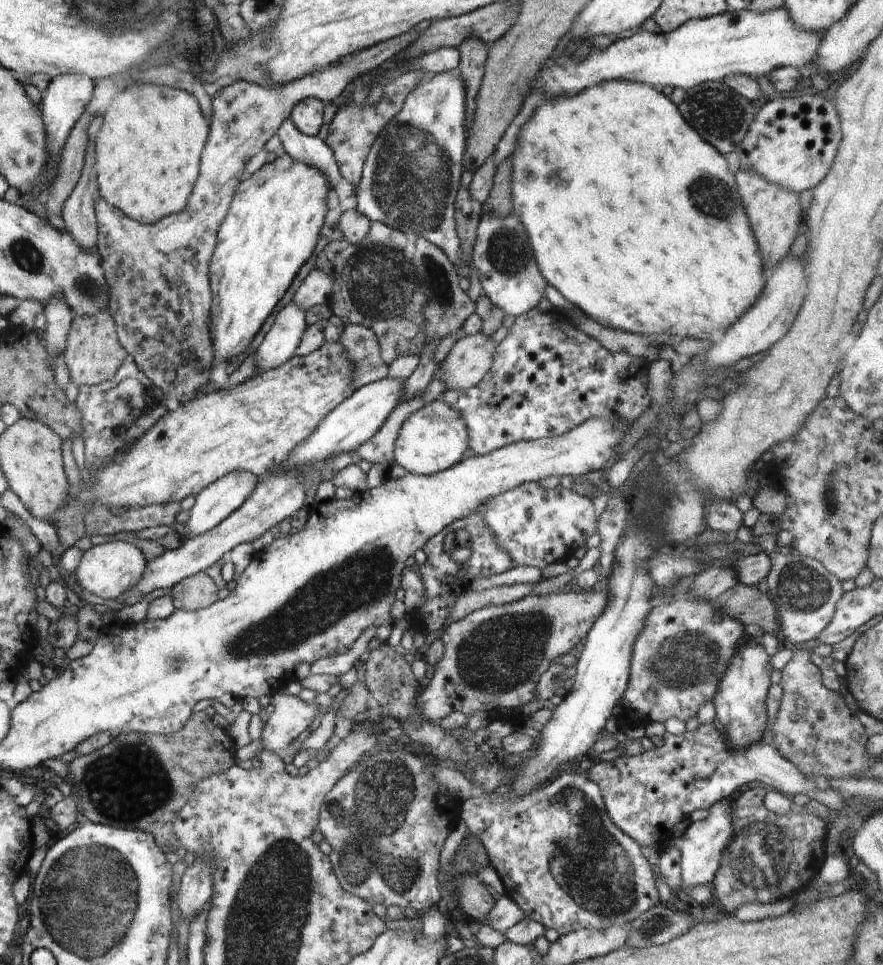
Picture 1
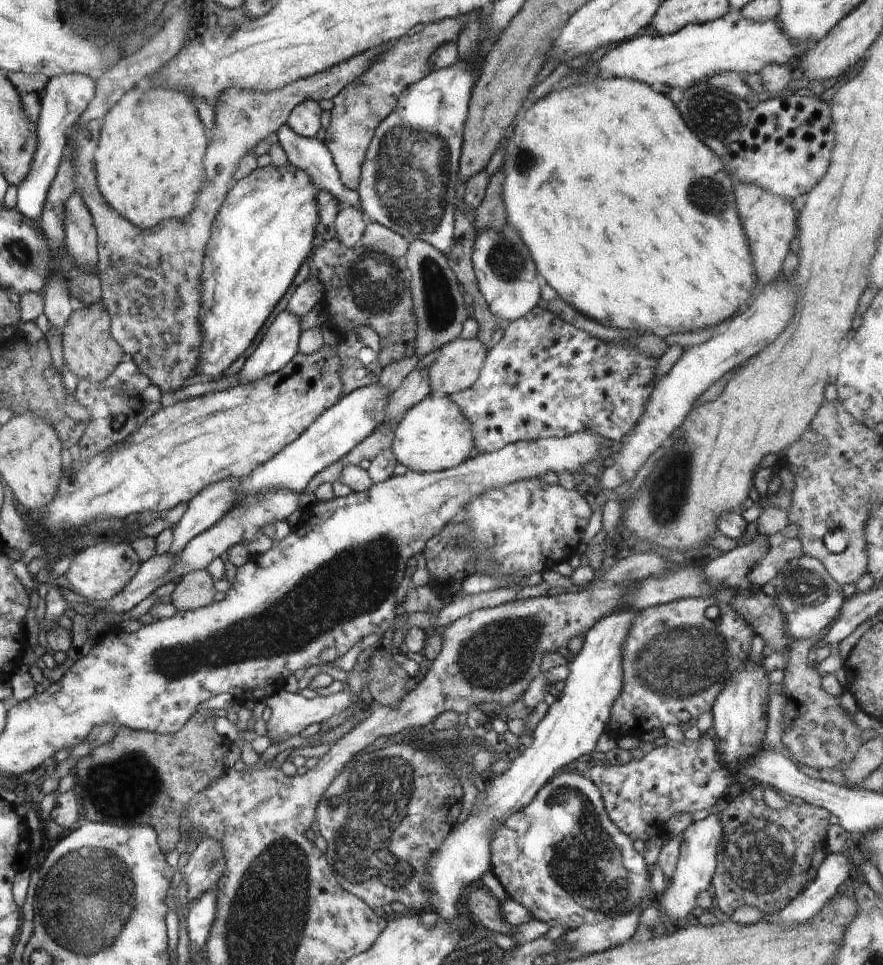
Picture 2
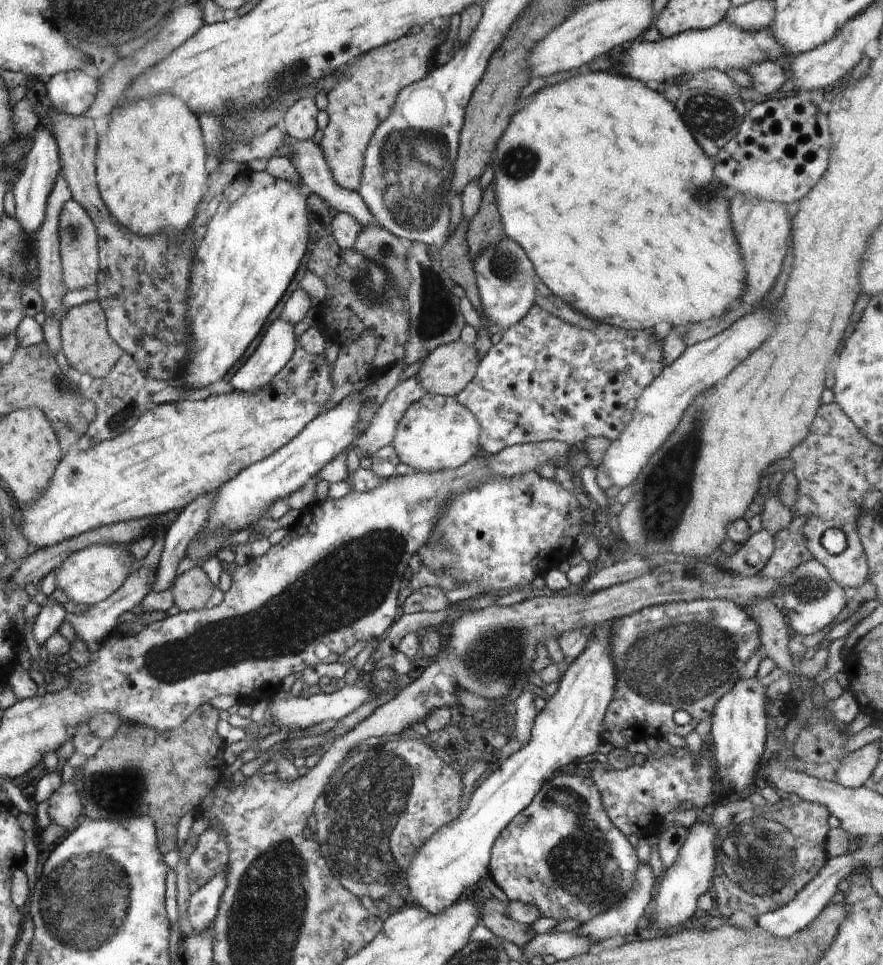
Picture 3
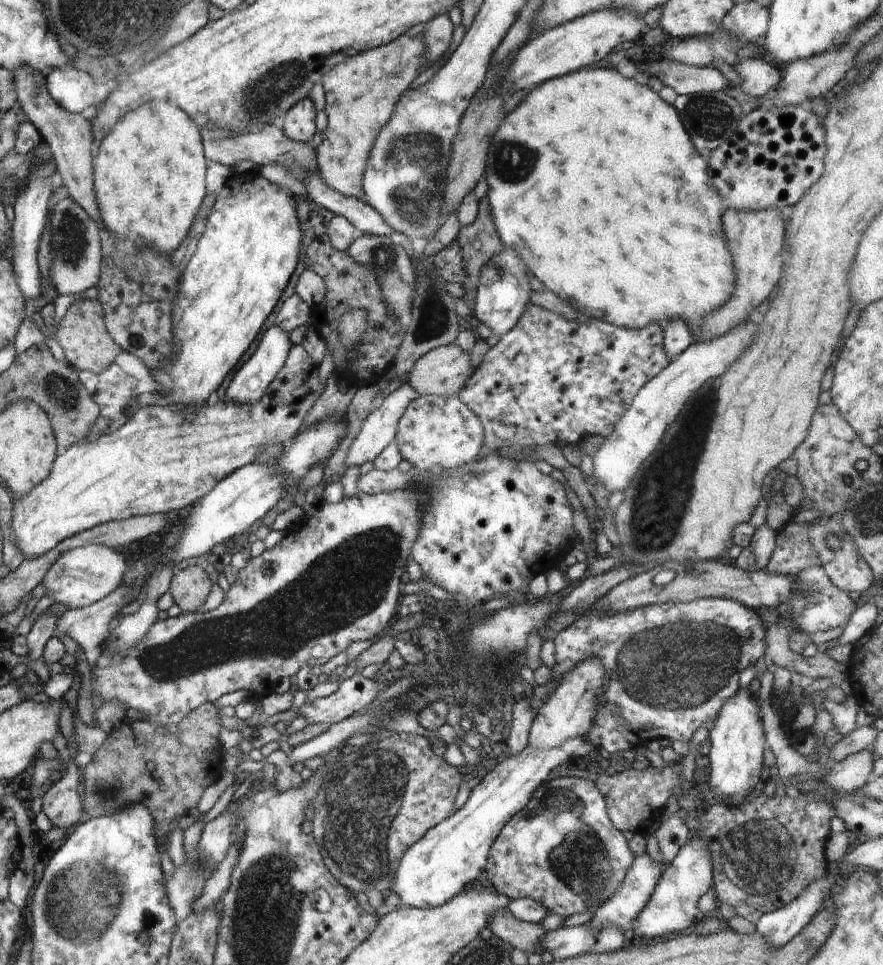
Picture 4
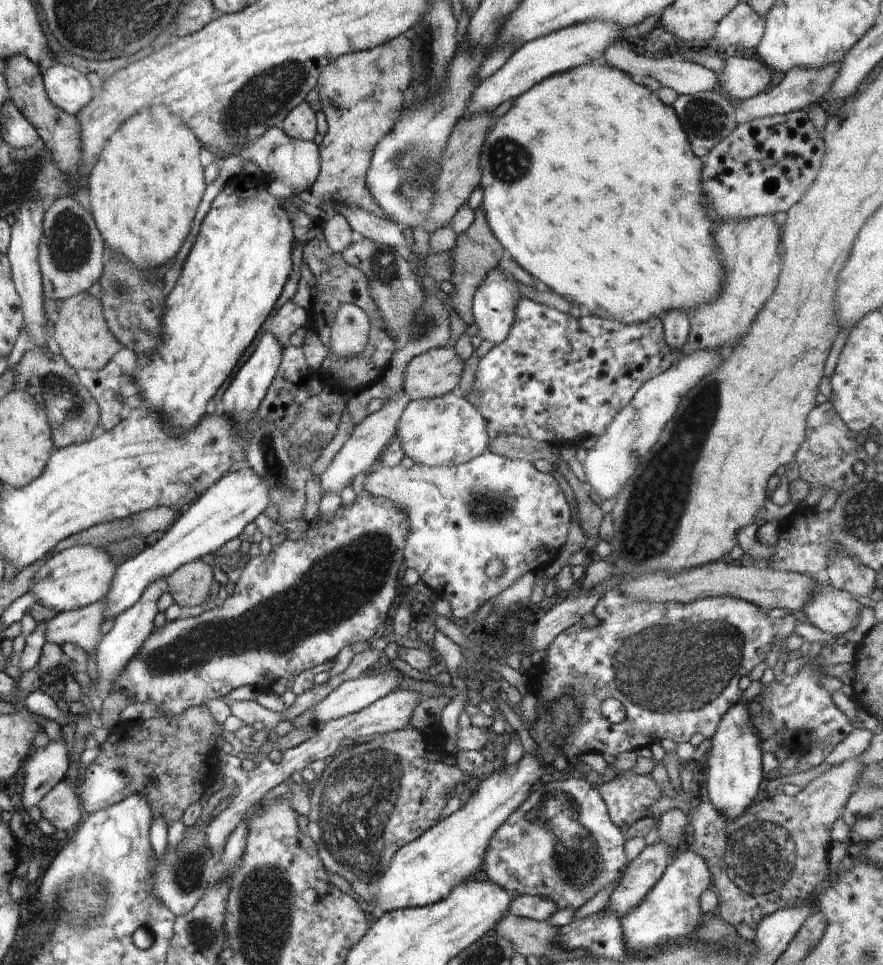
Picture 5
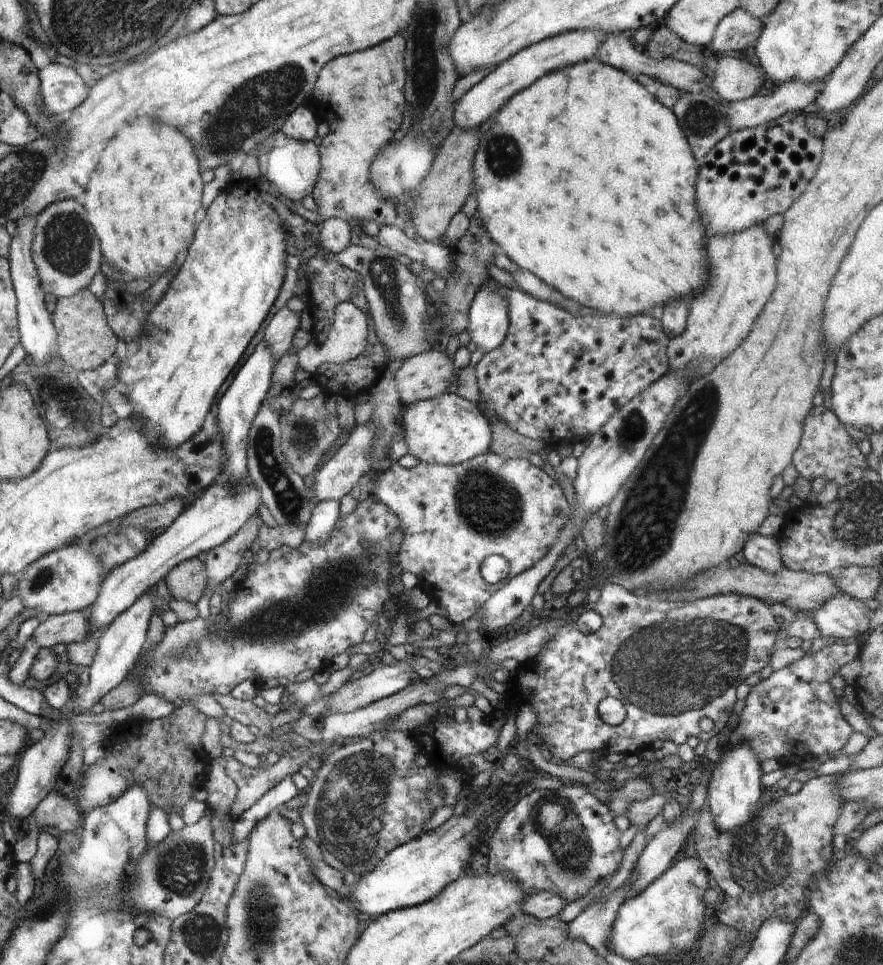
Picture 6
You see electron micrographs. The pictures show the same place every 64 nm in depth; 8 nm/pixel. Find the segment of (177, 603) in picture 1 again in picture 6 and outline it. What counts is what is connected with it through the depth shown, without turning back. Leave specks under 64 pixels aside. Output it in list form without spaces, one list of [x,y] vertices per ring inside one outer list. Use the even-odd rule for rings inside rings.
[[[198,557],[175,566],[166,576],[165,584],[172,599],[196,604],[208,584],[206,567]]]

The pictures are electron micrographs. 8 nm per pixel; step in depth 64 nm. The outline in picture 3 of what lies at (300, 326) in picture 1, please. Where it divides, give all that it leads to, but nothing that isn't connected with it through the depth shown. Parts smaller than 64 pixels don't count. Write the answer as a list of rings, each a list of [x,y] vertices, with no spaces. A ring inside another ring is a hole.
[[[280,317],[268,326],[260,346],[232,376],[232,392],[256,394],[266,388],[266,384],[292,359],[298,347],[294,328]]]

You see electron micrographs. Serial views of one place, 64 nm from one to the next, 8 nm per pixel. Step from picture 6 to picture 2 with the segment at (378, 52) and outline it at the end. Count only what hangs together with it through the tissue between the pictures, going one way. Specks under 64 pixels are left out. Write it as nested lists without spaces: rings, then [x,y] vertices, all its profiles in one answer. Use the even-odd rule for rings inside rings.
[[[466,14],[463,17],[427,23],[414,36],[406,35],[400,38],[390,51],[381,55],[373,63],[373,66],[366,73],[363,73],[363,76],[345,87],[341,94],[336,94],[332,98],[334,107],[330,110],[330,125],[326,128],[326,139],[323,144],[332,154],[340,182],[346,188],[357,191],[365,155],[376,128],[383,119],[388,117],[388,114],[393,112],[401,93],[409,85],[423,80],[430,73],[426,65],[428,58],[440,46],[457,43],[457,39],[468,20],[469,14]]]

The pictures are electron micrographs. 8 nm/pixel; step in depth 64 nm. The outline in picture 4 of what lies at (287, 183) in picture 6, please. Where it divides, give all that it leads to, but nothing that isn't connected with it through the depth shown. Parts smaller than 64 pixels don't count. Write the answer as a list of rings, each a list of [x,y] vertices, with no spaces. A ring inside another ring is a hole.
[[[272,124],[264,125],[256,132],[240,133],[239,135],[231,135],[228,131],[221,131],[216,127],[202,127],[201,132],[203,153],[207,162],[234,165],[238,164],[240,160],[252,160],[260,167],[268,162],[275,162],[291,168],[292,172],[303,181],[312,169],[318,168],[314,147],[309,146],[308,143],[288,138]]]

